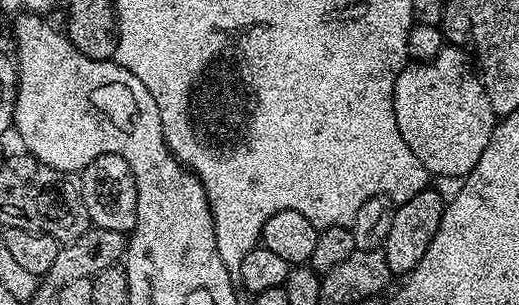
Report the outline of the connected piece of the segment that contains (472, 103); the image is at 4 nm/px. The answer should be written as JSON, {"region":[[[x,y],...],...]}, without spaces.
{"region":[[[444,44],[428,61],[416,60],[405,66],[394,84],[394,116],[398,120],[398,132],[402,132],[402,140],[410,144],[410,152],[422,160],[429,175],[436,177],[437,174],[440,178],[455,180],[463,180],[474,164],[478,164],[482,152],[486,152],[486,144],[490,144],[492,130],[498,121],[494,108],[490,108],[490,96],[486,96],[486,88],[474,69],[473,59],[456,44]]]}

